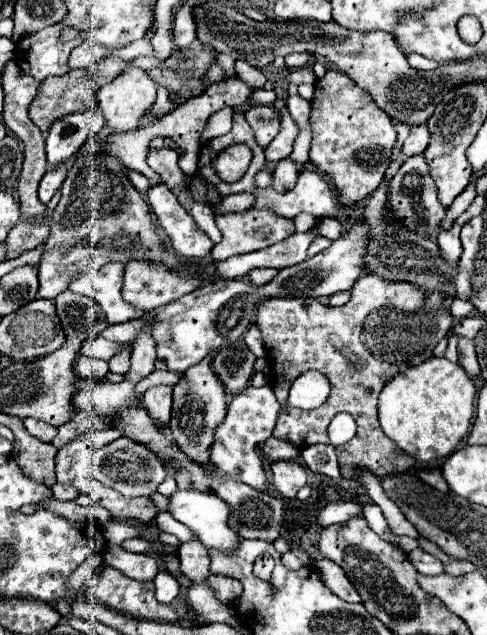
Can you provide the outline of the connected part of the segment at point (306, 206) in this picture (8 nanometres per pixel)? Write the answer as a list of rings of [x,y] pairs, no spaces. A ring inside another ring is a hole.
[[[238,109],[238,111],[234,111],[234,117],[232,117],[232,131],[226,133],[226,135],[222,135],[222,137],[210,139],[210,141],[202,147],[200,157],[198,157],[198,173],[208,181],[210,187],[214,187],[214,189],[218,191],[220,197],[228,197],[228,195],[234,195],[234,193],[250,193],[250,195],[254,195],[254,205],[252,205],[252,209],[272,209],[276,215],[280,215],[280,217],[284,217],[284,219],[294,219],[294,217],[300,215],[300,213],[310,213],[310,215],[314,215],[316,219],[322,219],[322,217],[334,217],[334,219],[336,219],[336,217],[340,217],[340,213],[344,211],[344,207],[342,207],[340,201],[338,201],[338,189],[336,189],[332,183],[328,183],[328,179],[326,179],[320,171],[310,171],[310,169],[300,171],[298,183],[296,183],[294,191],[288,191],[288,193],[278,193],[278,191],[274,191],[274,187],[266,187],[266,189],[258,187],[256,181],[254,181],[254,175],[256,175],[258,171],[260,171],[260,145],[256,145],[256,139],[252,137],[252,129],[250,129],[250,125],[246,123],[244,113]],[[230,143],[246,143],[246,145],[252,149],[252,153],[254,153],[248,171],[246,171],[244,177],[242,177],[240,181],[236,181],[236,183],[224,183],[224,181],[220,181],[218,175],[214,173],[214,169],[210,167],[210,159],[212,159],[218,151],[226,149]]]

